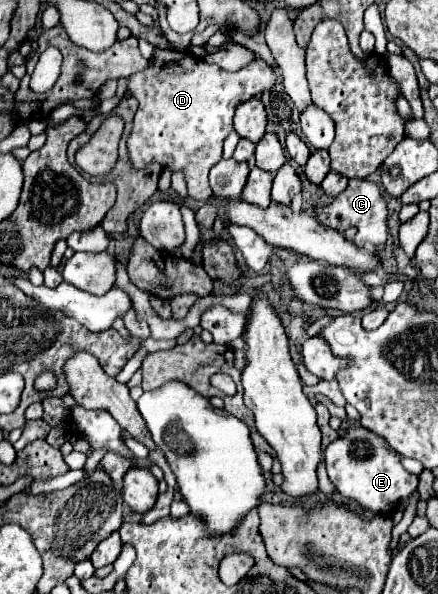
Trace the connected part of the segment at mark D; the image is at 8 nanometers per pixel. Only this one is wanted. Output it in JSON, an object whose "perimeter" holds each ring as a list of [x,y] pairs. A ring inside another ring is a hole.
{"perimeter":[[[156,50],[154,54],[160,56],[152,56],[146,70],[126,78],[128,90],[138,100],[134,128],[128,138],[130,162],[138,170],[158,162],[170,172],[182,172],[190,198],[202,202],[214,200],[208,172],[222,158],[222,142],[234,130],[234,108],[240,102],[270,90],[278,78],[262,58],[250,62],[238,72],[226,72],[216,64],[190,56],[188,52],[162,54]]]}

